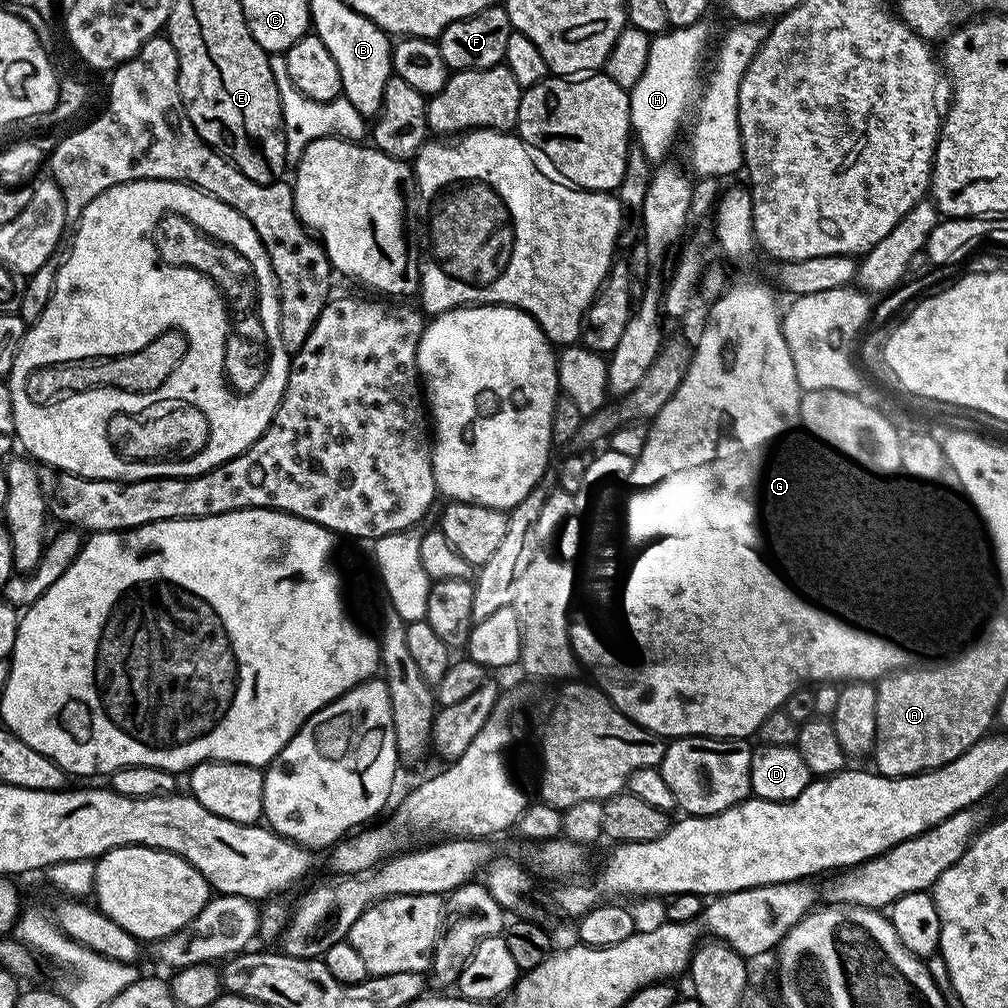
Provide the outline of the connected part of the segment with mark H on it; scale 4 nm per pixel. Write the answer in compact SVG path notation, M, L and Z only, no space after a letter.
M701 22L685 28L672 28L652 37L646 70L642 70L642 78L638 78L636 85L631 88L628 98L635 143L645 152L649 161L660 162L656 160L662 159L676 140L676 131L684 120L688 99L696 88L696 71L700 68L700 59L708 44L706 25Z

